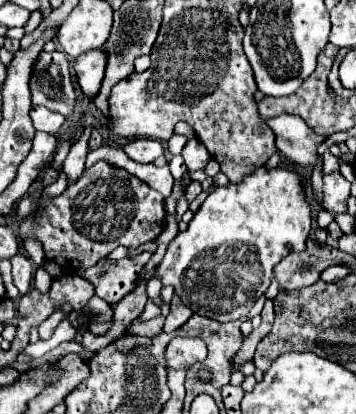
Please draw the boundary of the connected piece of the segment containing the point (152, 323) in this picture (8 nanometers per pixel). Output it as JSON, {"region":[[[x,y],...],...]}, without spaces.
{"region":[[[159,316],[159,318],[149,320],[149,322],[133,322],[125,330],[125,336],[147,336],[147,338],[155,338],[163,330],[164,322],[164,316]]]}

